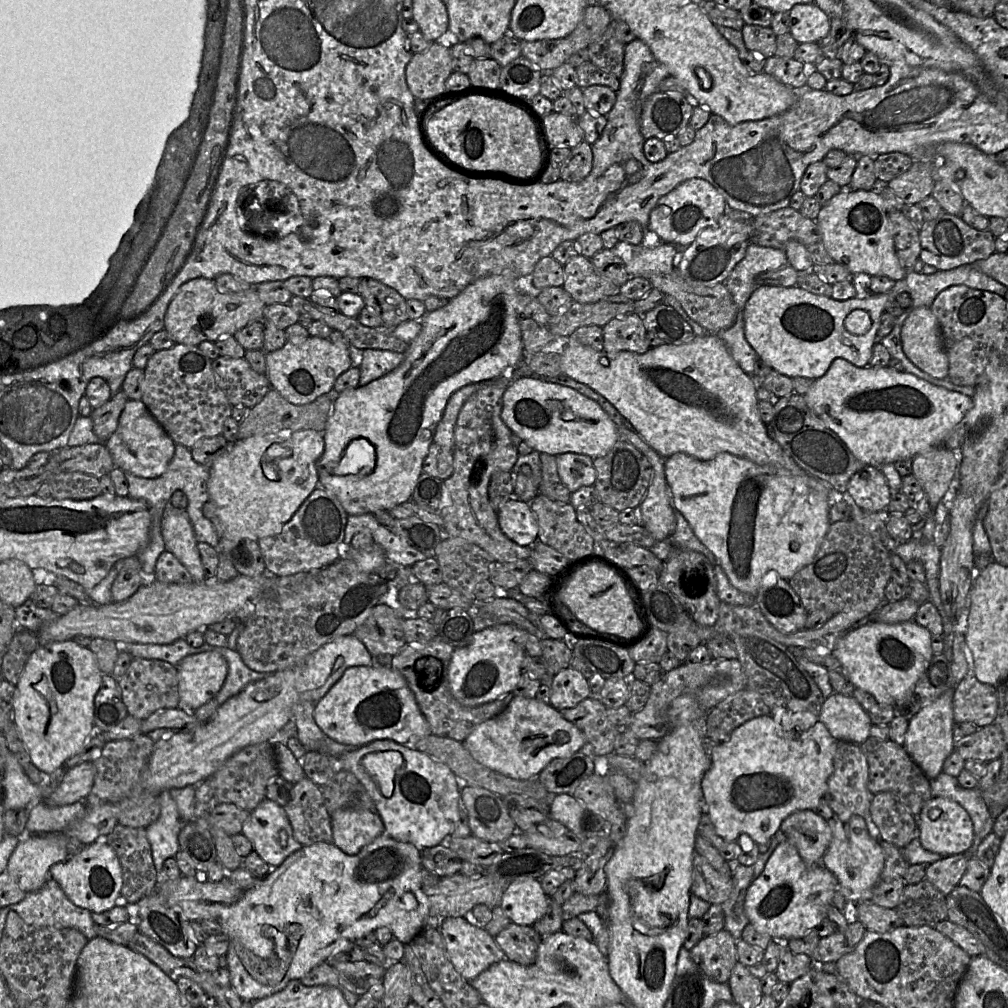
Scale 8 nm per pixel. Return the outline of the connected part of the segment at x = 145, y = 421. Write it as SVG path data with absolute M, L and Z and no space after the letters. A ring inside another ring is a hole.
M128 400L119 417L118 427L104 443L115 467L143 478L161 476L174 456L176 443L156 421L141 400Z

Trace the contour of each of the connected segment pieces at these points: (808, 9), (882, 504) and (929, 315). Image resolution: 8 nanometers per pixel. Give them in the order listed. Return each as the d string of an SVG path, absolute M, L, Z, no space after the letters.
M797 4L790 11L790 33L800 43L819 43L830 31L831 18L816 4Z
M865 465L849 480L846 492L858 507L866 512L887 510L890 488L880 468Z
M912 307L901 329L905 355L920 370L938 379L948 377L948 356L940 324L930 307Z

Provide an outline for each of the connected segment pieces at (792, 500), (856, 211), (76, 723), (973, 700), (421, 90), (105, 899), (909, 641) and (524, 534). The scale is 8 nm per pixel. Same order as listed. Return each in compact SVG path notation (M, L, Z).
M722 452L708 461L701 461L685 453L675 453L665 458L664 470L675 510L685 517L699 540L714 553L730 583L754 597L768 571L775 570L789 581L810 564L831 524L831 489L814 489L802 478L784 469L758 465L746 458Z
M843 189L821 207L815 221L828 254L852 275L864 273L904 280L907 269L896 255L889 212L877 191Z
M73 639L52 642L46 645L39 645L39 647L30 655L26 662L23 673L15 685L15 692L13 695L13 708L12 708L12 722L16 726L23 744L28 751L31 762L36 768L46 774L52 774L59 768L67 759L78 753L86 744L88 739L95 733L94 729L94 698L101 686L102 671L99 669L96 655L88 648L81 647L76 644Z
M971 674L956 686L953 697L955 723L971 722L982 728L994 723L997 710L997 687L981 683Z
M436 41L424 52L415 53L405 68L405 78L409 91L418 99L429 99L447 90L446 81L453 73L450 49Z
M104 839L86 845L66 861L56 863L49 870L49 878L55 880L66 896L77 906L91 913L113 908L121 896L122 867L115 851Z
M914 620L897 624L870 622L841 637L832 655L840 662L856 688L870 693L880 704L894 706L898 700L909 696L933 657L931 636L927 628L920 626Z
M509 498L497 511L502 532L520 546L531 547L538 537L538 524L529 503Z

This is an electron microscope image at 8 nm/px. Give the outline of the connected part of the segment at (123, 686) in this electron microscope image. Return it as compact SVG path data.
M133 658L118 680L122 700L128 715L143 720L159 709L174 709L179 705L178 672L176 666L158 659Z

